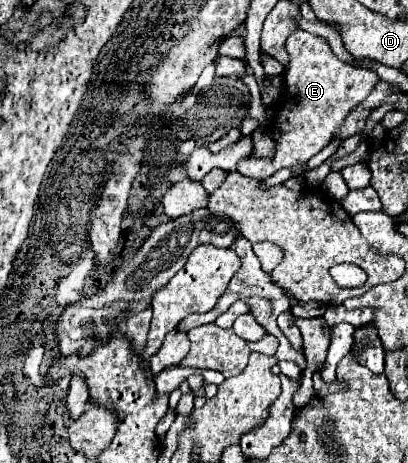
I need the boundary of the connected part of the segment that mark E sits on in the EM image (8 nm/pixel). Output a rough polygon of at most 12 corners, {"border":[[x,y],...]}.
{"border":[[294,31],[276,155],[242,159],[256,181],[320,153],[380,81]]}

